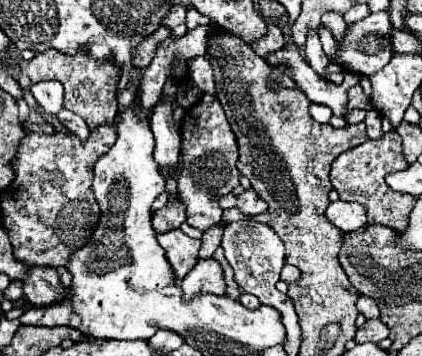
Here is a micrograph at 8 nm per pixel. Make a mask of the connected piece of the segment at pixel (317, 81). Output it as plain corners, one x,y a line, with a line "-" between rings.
286,44
282,50
274,52
268,56
268,62
272,66
278,64
286,64
288,72
292,74
292,78
296,80
298,88
314,102
314,104
324,104
328,106
334,116
344,118
348,124
356,124
364,120
366,110
350,110
348,104
348,89
359,84
358,75
347,72
342,84
332,84
320,76
314,74
314,70
308,66
308,62
300,56
298,48
294,44

